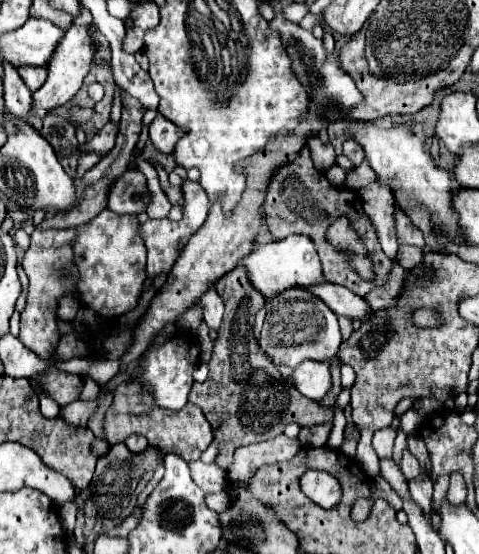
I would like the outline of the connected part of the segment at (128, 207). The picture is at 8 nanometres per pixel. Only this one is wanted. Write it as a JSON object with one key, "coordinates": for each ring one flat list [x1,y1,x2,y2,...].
{"coordinates":[[125,171,123,177,115,181,115,187,111,187,109,203,107,207,115,213,143,213,147,209,149,195,147,195,147,183,141,171]]}

